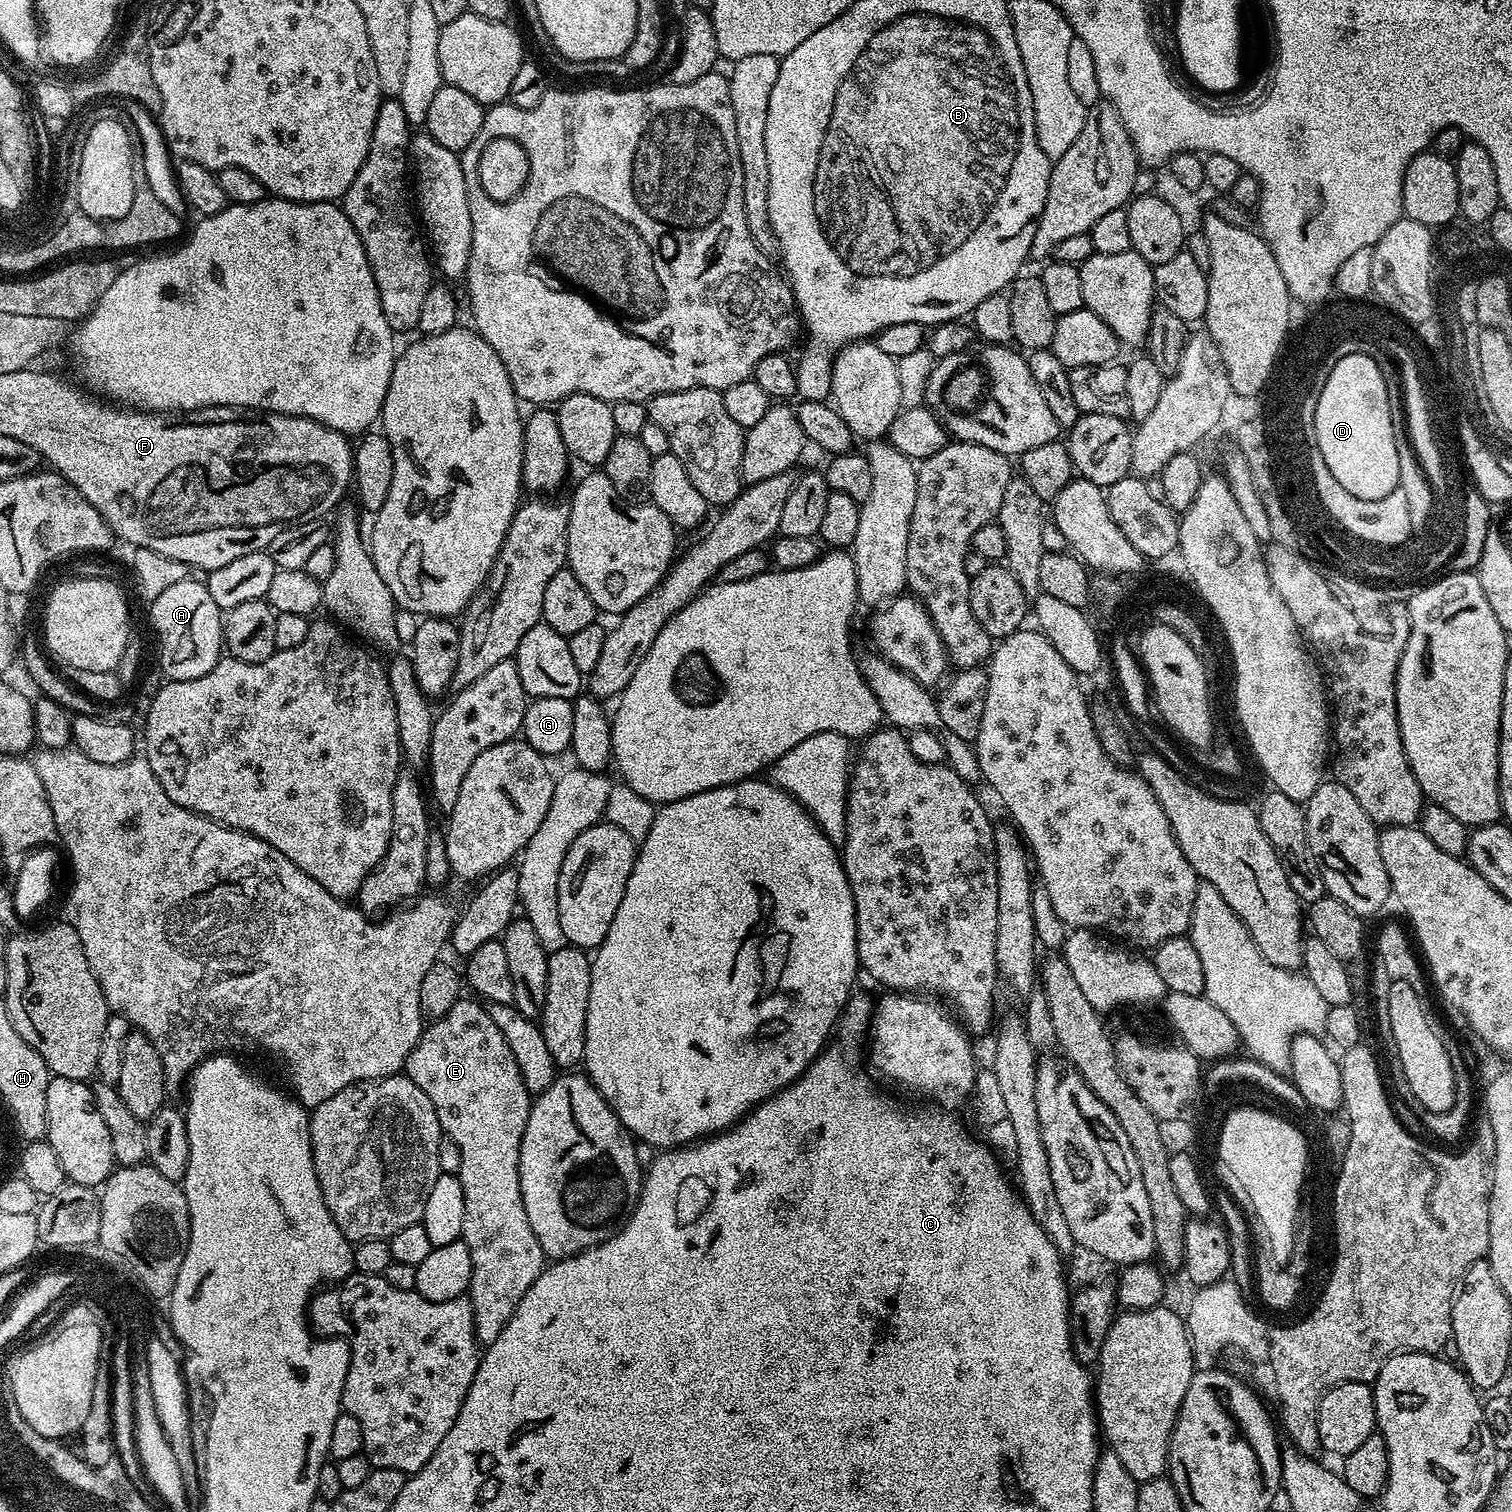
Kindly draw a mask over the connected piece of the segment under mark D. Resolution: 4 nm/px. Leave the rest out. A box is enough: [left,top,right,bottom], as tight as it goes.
[1314,352,1400,498]

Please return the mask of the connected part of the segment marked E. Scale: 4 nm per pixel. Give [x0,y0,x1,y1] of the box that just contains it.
[406,998,546,1345]

